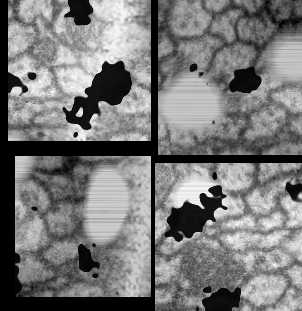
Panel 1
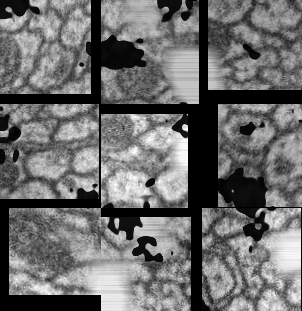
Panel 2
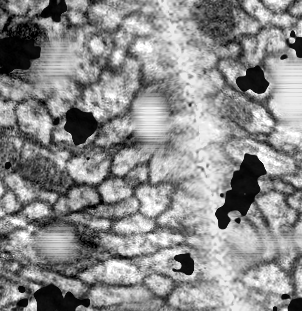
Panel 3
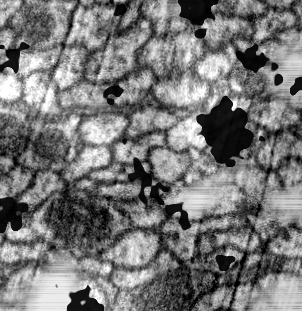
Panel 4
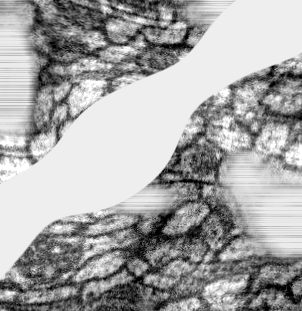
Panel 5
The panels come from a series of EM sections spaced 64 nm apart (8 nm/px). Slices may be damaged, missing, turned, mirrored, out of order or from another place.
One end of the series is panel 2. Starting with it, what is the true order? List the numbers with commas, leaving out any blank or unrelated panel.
2, 3, 5, 4, 1

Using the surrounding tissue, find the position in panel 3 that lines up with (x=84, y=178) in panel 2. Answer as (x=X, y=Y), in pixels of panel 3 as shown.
(x=123, y=182)

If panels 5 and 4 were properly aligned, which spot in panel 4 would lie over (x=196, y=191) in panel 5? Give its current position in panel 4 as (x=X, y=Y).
(x=232, y=176)

